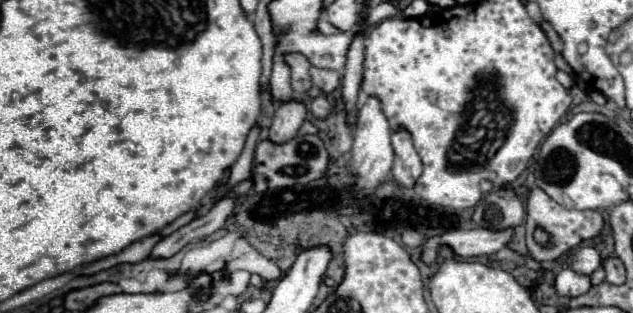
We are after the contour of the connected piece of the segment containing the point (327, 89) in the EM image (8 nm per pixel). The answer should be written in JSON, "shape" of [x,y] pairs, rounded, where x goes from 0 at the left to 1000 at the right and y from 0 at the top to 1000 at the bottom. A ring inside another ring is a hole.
{"shape":[[[493,211],[490,243],[493,243],[496,275],[506,281],[509,300],[528,294],[534,281],[534,268],[537,268],[537,230],[531,230],[531,224],[512,224],[512,217]]]}

